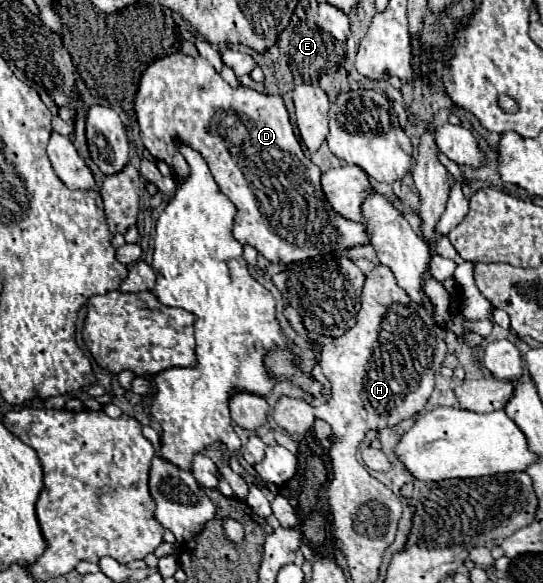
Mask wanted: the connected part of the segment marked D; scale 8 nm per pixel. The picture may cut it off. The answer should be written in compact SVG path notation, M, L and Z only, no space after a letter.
M177 52L155 60L143 72L139 90L135 94L135 114L141 130L139 136L145 148L157 160L171 164L179 180L187 178L189 168L185 158L181 158L181 154L175 150L173 138L179 138L181 142L193 146L205 158L219 190L237 208L233 236L243 246L253 246L269 262L291 264L331 250L351 248L369 242L363 224L345 220L343 216L335 214L327 204L327 198L319 184L321 170L303 154L303 148L293 134L293 126L289 122L289 114L281 96L259 94L247 86L231 88L205 58L193 58Z

